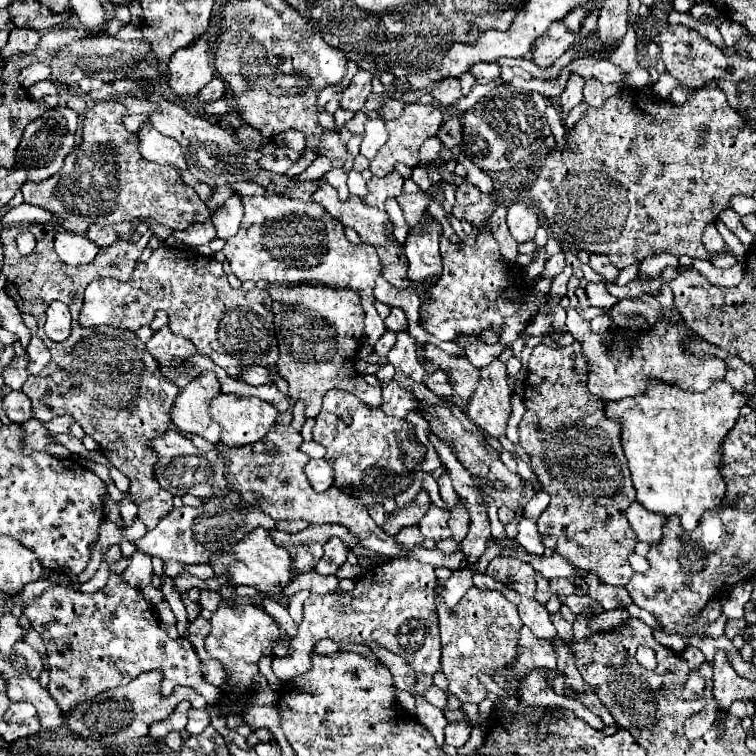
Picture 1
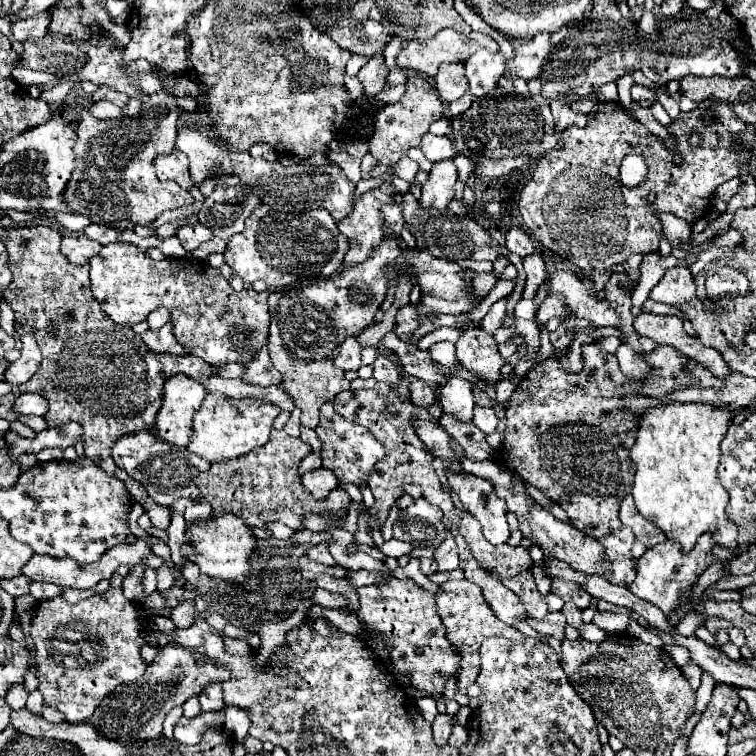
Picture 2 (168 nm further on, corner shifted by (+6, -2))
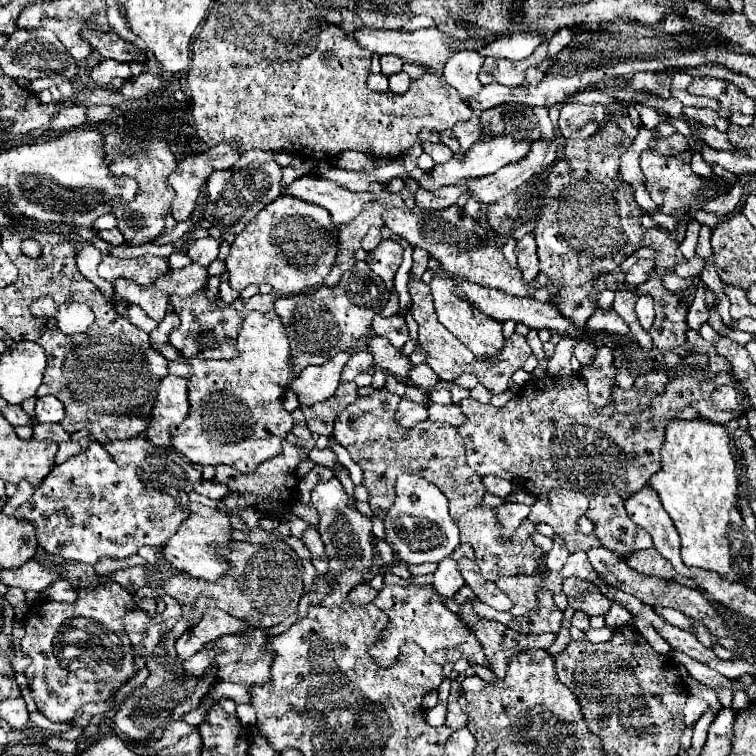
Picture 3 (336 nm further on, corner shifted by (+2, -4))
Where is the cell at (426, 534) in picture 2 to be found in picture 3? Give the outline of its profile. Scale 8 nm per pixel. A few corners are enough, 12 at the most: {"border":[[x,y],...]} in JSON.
{"border":[[400,475],[384,517],[402,563],[440,563],[458,545],[448,499]]}

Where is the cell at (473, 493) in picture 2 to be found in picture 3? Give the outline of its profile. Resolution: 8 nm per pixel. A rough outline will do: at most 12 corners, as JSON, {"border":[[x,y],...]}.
{"border":[[508,503],[496,509],[506,539],[528,517],[530,507]]}

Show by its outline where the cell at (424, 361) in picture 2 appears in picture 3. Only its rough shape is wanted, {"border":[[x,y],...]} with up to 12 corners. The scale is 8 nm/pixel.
{"border":[[370,337],[366,349],[376,367],[408,377],[410,359],[384,337]]}

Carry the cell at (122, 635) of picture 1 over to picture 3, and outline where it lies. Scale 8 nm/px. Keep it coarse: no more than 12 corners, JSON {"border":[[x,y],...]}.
{"border":[[118,583],[30,607],[38,711],[70,721],[134,671]]}

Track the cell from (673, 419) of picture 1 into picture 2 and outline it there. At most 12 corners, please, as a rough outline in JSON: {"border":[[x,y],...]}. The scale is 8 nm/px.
{"border":[[670,401],[638,415],[638,511],[684,553],[738,539],[718,481],[732,411]]}

